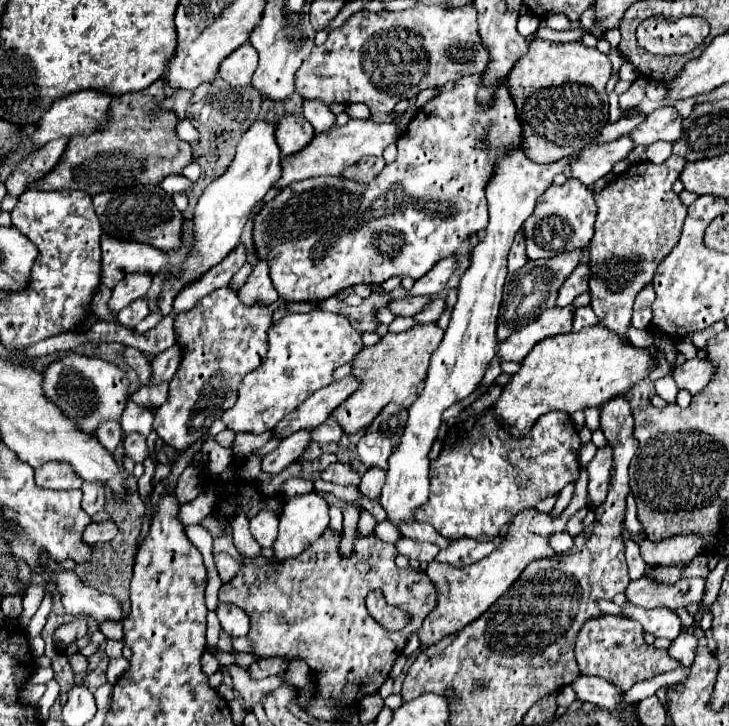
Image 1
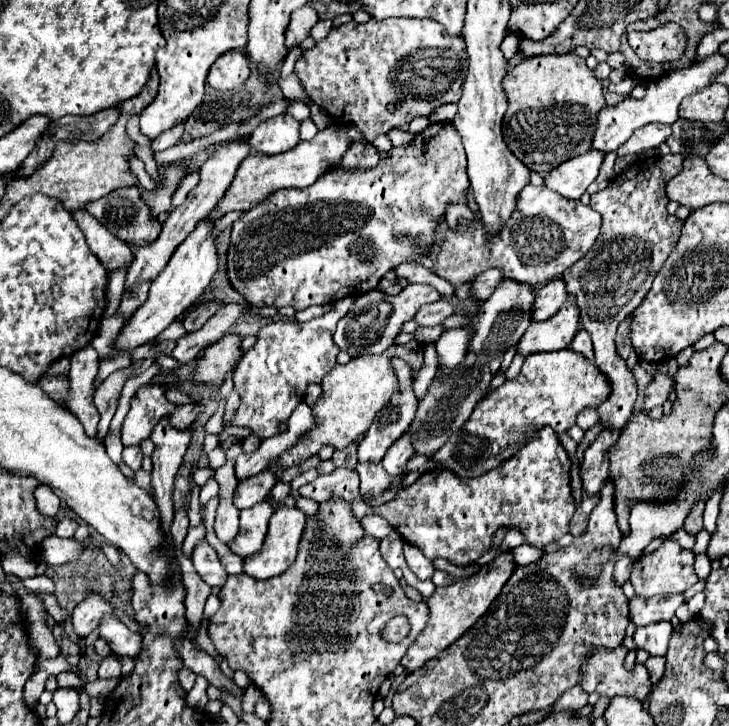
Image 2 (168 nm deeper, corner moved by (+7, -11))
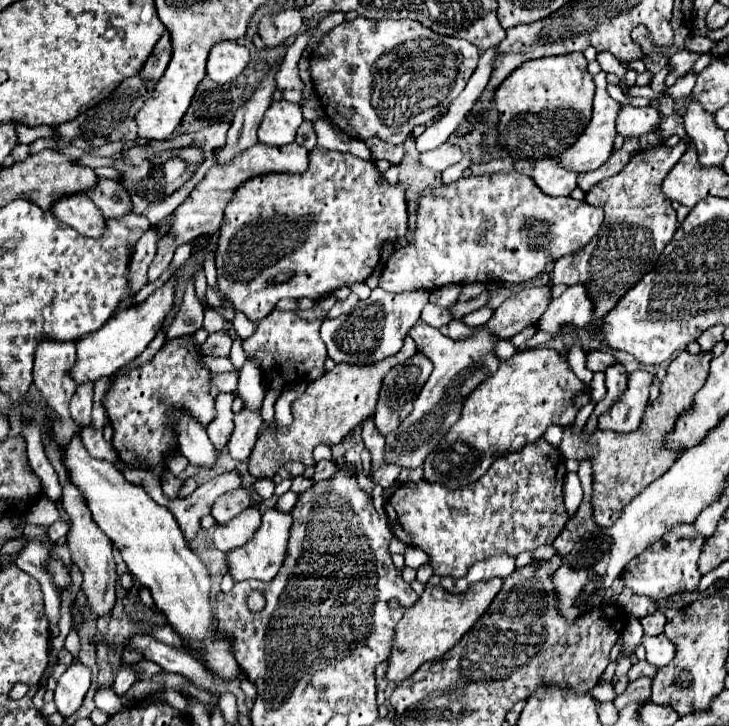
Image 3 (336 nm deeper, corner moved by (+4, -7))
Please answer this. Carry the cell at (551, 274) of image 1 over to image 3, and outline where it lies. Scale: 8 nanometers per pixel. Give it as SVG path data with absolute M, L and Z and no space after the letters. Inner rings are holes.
M418 320L412 326L410 336L414 338L418 350L432 360L434 370L428 382L424 384L422 392L418 394L410 416L400 422L400 428L396 428L396 432L390 432L386 436L384 464L398 464L402 468L422 466L424 458L436 448L436 444L442 440L448 428L460 418L464 398L498 368L498 358L494 356L494 344L498 342L498 338L494 338L488 328L476 328L470 338L454 342L452 338L444 336L438 328L432 328Z

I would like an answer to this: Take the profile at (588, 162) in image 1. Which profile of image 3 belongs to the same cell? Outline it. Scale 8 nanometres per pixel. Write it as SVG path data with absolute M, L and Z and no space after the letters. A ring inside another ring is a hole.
M538 160L532 170L532 180L548 196L568 196L576 188L576 172L564 170L554 160Z

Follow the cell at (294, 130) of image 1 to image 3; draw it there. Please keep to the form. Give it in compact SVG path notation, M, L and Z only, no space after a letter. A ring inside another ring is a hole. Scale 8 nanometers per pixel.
M280 100L274 102L258 128L258 140L270 146L284 146L294 142L298 126L304 122L300 104Z

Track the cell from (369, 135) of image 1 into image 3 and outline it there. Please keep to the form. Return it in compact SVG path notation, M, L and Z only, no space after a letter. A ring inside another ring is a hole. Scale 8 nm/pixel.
M296 142L286 144L286 146L266 146L266 144L254 144L252 148L248 148L244 154L234 156L232 162L228 164L216 164L212 170L208 170L208 174L192 188L192 192L188 194L188 198L174 210L174 218L168 224L168 230L164 236L160 236L158 240L158 250L156 250L156 258L150 264L148 270L148 282L154 282L172 262L174 250L180 244L192 242L204 234L216 234L220 228L220 222L224 218L224 208L230 202L234 190L238 188L240 182L250 180L252 176L260 176L260 174L268 174L268 172L304 172L308 168L308 150Z

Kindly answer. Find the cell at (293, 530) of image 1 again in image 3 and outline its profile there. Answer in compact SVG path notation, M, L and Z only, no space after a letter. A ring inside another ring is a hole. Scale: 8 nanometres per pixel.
M266 510L260 522L260 528L256 530L256 536L252 536L252 540L248 540L248 544L234 548L232 552L226 552L226 564L228 564L228 572L232 576L234 582L242 582L248 578L260 580L260 582L270 582L276 572L282 566L282 560L286 556L286 546L288 546L288 532L290 532L290 524L292 518L286 512L278 512L278 510Z

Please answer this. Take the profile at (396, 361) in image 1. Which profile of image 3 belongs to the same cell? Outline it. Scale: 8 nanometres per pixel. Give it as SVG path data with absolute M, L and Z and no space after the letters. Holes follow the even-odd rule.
M407 335L400 352L372 366L354 366L354 364L336 364L330 372L324 372L318 380L310 382L306 392L292 402L292 424L278 428L276 424L264 424L258 436L258 442L248 458L248 472L254 478L274 478L276 470L294 460L302 462L306 468L314 466L312 450L318 444L334 446L344 440L344 436L354 430L362 420L374 414L378 394L382 388L382 378L386 372L410 358L416 352L414 340Z

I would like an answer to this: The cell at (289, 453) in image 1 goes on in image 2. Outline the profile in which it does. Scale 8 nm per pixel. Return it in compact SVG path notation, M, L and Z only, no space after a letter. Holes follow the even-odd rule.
M271 470L259 472L257 476L251 476L249 480L239 480L239 486L233 496L233 504L239 510L243 510L243 508L251 508L257 502L267 500L275 482L277 482L277 476Z

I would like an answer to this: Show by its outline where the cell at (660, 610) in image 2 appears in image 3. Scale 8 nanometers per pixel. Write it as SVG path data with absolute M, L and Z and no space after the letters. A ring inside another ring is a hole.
M656 610L654 614L644 616L640 622L642 622L644 634L648 634L648 636L658 636L658 634L662 634L662 630L664 630L666 618L664 618L664 614L660 614L660 612Z

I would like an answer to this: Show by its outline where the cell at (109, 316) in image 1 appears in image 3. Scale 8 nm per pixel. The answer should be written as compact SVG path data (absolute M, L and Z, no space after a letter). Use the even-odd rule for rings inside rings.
M204 356L202 358L206 362L206 366L214 372L214 374L220 374L220 372L232 372L236 370L234 364L230 362L230 358L214 358L214 356Z

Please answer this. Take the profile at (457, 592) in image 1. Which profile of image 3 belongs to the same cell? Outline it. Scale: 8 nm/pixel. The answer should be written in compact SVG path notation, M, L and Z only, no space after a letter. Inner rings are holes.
M494 578L488 582L476 582L468 588L466 594L448 594L442 586L426 584L422 596L414 606L410 606L402 620L396 624L396 632L392 638L392 652L388 656L388 668L386 668L386 680L400 684L408 676L412 676L424 662L438 660L448 652L474 624L476 620L486 612L488 604L496 598L496 594L502 588L502 580Z

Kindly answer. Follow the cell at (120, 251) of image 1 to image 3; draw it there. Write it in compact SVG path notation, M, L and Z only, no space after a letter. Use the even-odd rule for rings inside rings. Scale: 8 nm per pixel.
M82 192L62 196L52 204L50 210L60 222L76 228L76 232L80 232L82 236L100 238L104 234L104 216L96 208L96 204L92 204L92 200Z

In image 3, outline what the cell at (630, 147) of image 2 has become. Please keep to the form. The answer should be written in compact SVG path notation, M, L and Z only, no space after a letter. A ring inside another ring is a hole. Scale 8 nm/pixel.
M622 104L618 118L616 118L616 130L624 136L644 136L652 132L652 126L660 122L658 112L652 106L634 106L634 104Z

